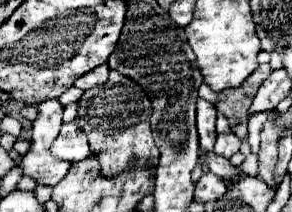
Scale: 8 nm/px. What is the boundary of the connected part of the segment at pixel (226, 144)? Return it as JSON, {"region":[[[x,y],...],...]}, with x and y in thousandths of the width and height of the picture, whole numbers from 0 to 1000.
{"region":[[[747,538],[747,575],[740,575],[740,689],[733,689],[733,717],[747,736],[767,736],[767,745],[788,745],[795,726],[808,726],[822,708],[822,651],[808,651],[808,632],[788,623],[788,594],[781,594],[781,566]]]}

